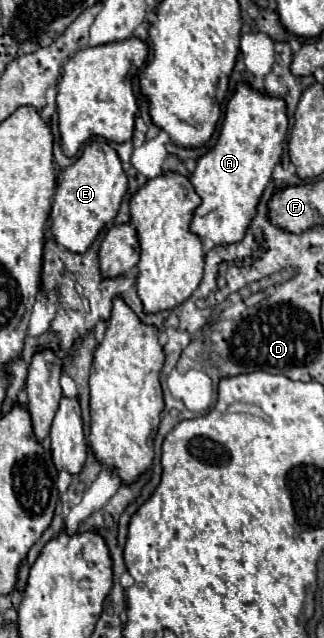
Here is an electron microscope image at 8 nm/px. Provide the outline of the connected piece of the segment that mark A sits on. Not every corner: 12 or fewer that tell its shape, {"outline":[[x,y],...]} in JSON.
{"outline":[[240,82],[190,176],[190,222],[244,236],[282,156],[286,102]]}

